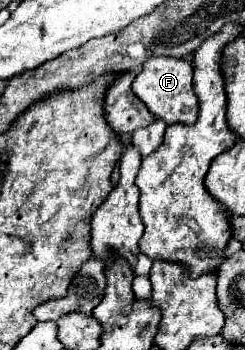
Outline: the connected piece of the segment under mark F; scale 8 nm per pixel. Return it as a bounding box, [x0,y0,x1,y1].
[132,57,198,123]

